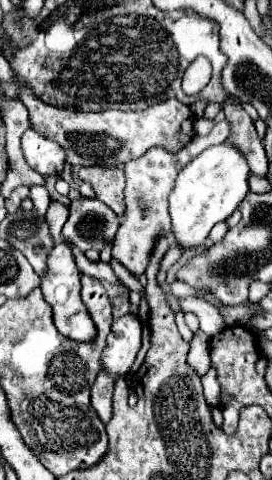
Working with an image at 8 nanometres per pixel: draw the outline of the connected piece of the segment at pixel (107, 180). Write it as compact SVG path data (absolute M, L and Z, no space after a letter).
M82 167L80 179L90 183L96 191L96 199L104 201L116 215L124 215L124 185L126 181L122 179L122 171L118 167Z

